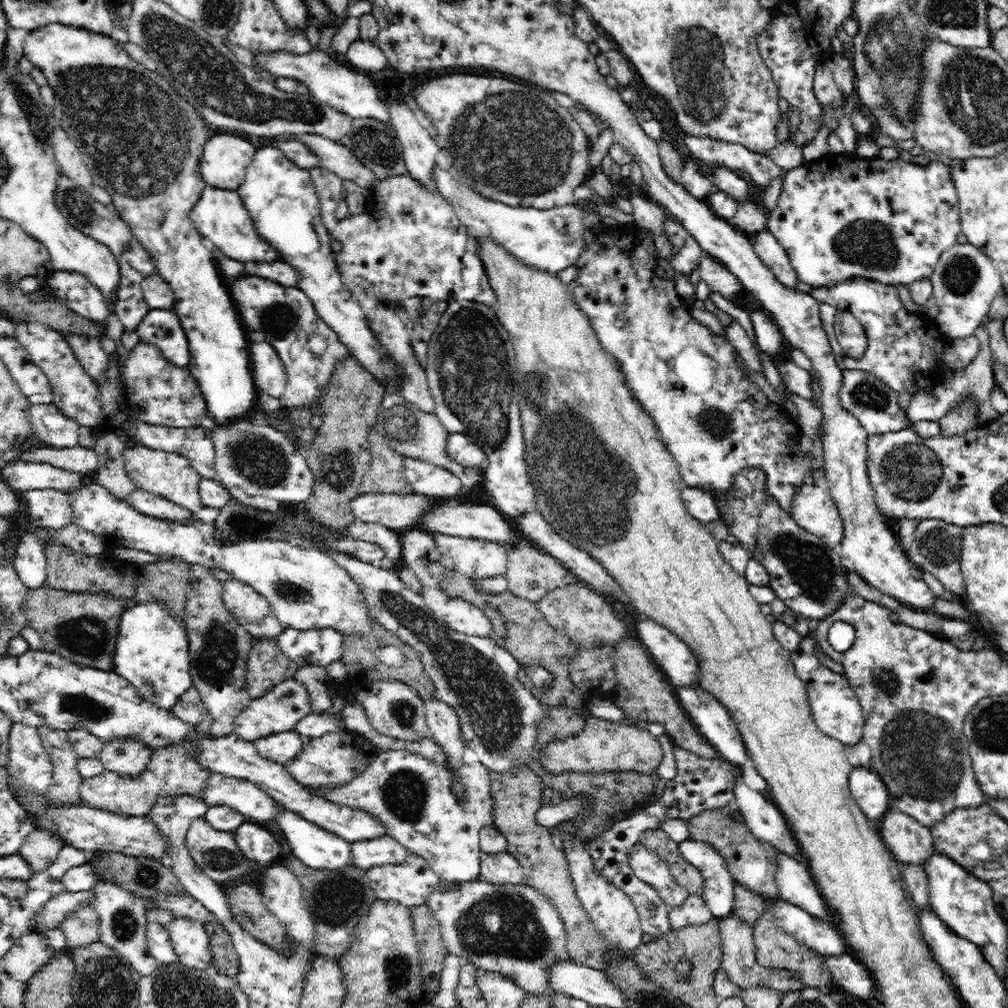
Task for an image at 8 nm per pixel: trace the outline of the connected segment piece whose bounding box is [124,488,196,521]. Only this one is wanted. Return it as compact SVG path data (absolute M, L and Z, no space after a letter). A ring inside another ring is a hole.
M138 488L128 494L124 500L130 503L132 508L147 513L148 516L166 517L170 521L190 521L196 518L195 512Z

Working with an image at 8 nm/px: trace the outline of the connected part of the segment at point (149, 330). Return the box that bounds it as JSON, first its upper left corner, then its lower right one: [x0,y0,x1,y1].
[135,309,190,368]

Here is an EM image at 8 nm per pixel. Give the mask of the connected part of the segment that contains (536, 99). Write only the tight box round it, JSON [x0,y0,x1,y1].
[414,74,593,209]

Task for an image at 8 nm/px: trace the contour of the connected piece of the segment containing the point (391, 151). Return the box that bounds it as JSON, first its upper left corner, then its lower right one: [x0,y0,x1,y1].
[337,118,407,180]

